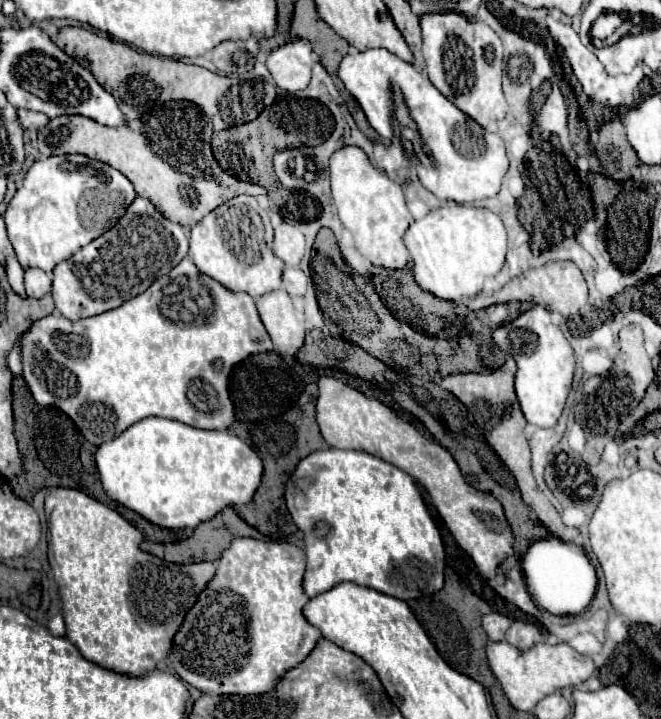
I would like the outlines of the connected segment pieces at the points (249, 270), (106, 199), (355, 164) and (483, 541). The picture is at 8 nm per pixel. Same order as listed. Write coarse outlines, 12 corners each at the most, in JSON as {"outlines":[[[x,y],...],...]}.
{"outlines":[[[240,195],[190,233],[190,259],[230,291],[280,289],[284,263]],[[84,155],[36,161],[4,213],[22,269],[46,273],[136,191]],[[360,147],[330,161],[332,197],[356,249],[404,269],[412,215]],[[334,377],[316,409],[330,447],[366,451],[428,491],[492,579],[514,553],[504,509],[444,447]]]}

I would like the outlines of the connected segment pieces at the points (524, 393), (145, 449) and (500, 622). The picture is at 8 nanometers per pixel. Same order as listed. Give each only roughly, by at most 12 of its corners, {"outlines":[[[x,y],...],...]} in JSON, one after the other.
{"outlines":[[[536,305],[496,329],[526,421],[554,427],[576,363]],[[142,419],[100,445],[108,497],[164,529],[250,503],[230,431]],[[500,613],[484,615],[482,627],[490,641],[504,641],[512,621]]]}

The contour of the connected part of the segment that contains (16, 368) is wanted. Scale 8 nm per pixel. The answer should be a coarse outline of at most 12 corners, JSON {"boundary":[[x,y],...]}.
{"boundary":[[22,337],[14,343],[8,363],[10,363],[10,371],[14,375],[22,373]]}

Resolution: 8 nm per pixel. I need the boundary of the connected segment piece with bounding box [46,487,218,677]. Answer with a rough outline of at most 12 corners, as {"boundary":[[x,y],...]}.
{"boundary":[[78,489],[46,497],[66,637],[142,677],[218,563],[174,565]]}

